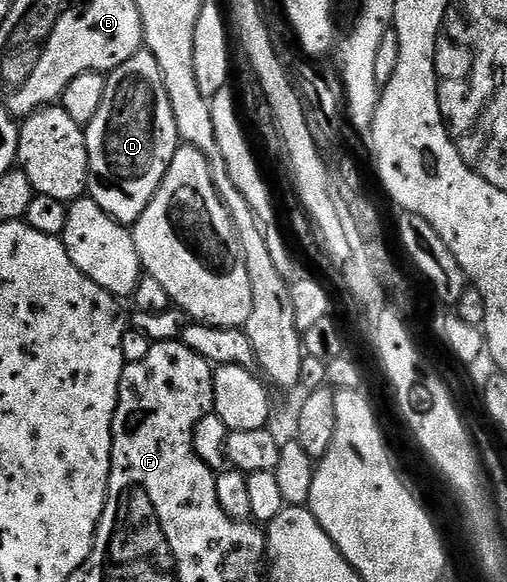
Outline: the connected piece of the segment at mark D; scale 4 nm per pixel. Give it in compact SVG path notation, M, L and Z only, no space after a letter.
M138 50L132 59L120 63L120 67L105 74L104 99L100 99L100 111L85 126L86 146L88 147L88 167L90 177L86 180L88 195L107 215L127 227L148 207L156 195L160 183L170 166L172 155L177 151L180 138L172 107L168 103L168 91L164 91L164 79L160 75L160 63L146 50Z

